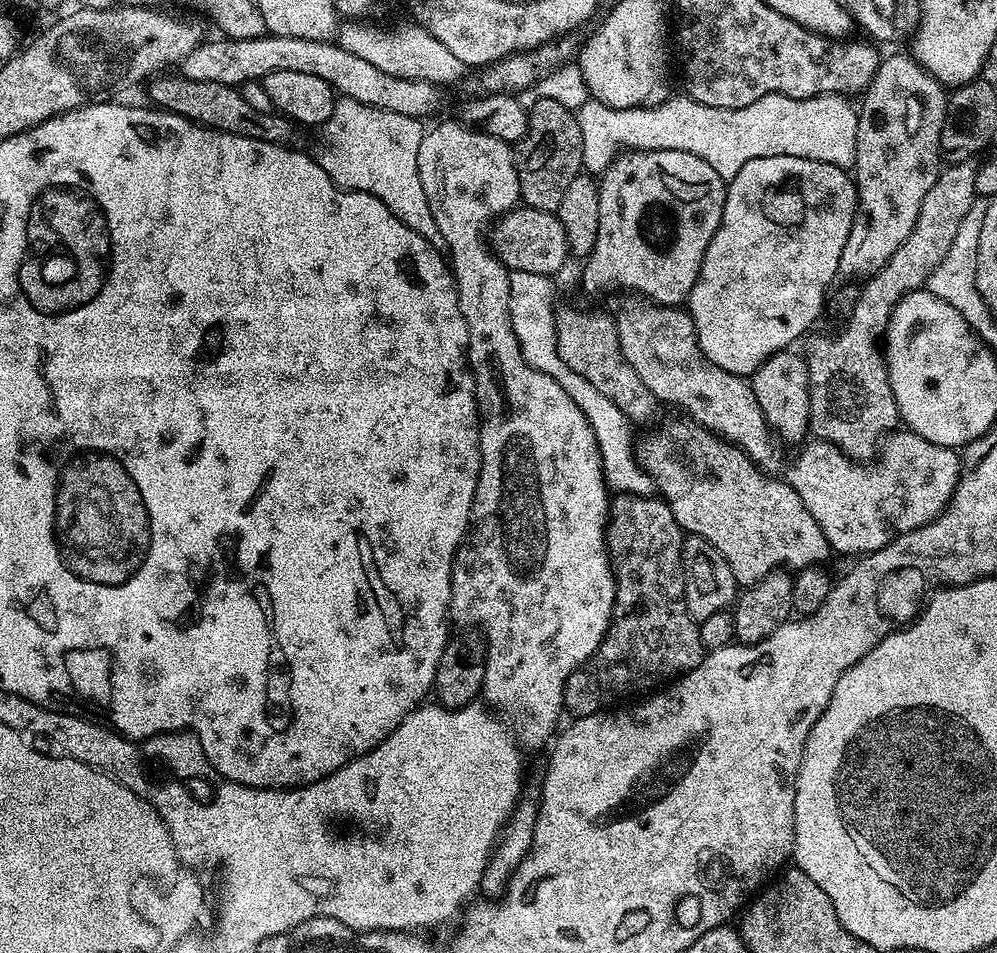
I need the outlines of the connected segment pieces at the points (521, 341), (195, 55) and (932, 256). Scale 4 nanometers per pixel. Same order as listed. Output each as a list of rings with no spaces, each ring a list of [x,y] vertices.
[[[512,272],[511,277],[512,325],[518,338],[518,346],[526,358],[526,362],[530,366],[534,366],[534,370],[554,378],[554,382],[558,382],[558,386],[562,386],[562,390],[566,390],[566,394],[570,394],[574,406],[578,406],[578,410],[582,410],[582,414],[586,414],[586,422],[590,422],[590,430],[594,430],[594,438],[598,442],[598,450],[602,458],[602,470],[604,471],[604,483],[616,494],[625,492],[631,496],[653,495],[654,485],[650,474],[637,459],[634,440],[632,444],[633,425],[624,417],[622,410],[618,410],[618,406],[614,406],[614,402],[610,402],[610,398],[606,398],[606,394],[601,394],[595,386],[590,386],[590,382],[586,382],[586,378],[582,378],[582,374],[574,374],[574,370],[570,370],[570,366],[566,366],[566,362],[562,362],[562,358],[558,354],[558,338],[556,337],[558,307],[556,308],[556,288],[552,285],[554,283],[553,277],[536,277],[534,274],[526,274],[525,272]]]
[[[271,34],[241,40],[219,39],[201,42],[197,48],[190,50],[182,62],[183,75],[195,80],[239,86],[251,80],[263,81],[264,76],[274,74],[274,70],[295,70],[302,74],[314,74],[314,78],[322,78],[322,82],[330,85],[333,92],[354,98],[354,102],[394,110],[394,114],[406,114],[415,120],[429,118],[444,104],[441,85],[386,74],[378,70],[378,66],[370,66],[370,62],[358,58],[358,54],[350,54],[350,50],[343,48],[339,42]]]
[[[972,162],[941,167],[934,186],[930,186],[926,198],[922,198],[922,210],[918,210],[918,222],[914,222],[910,238],[894,250],[886,266],[863,281],[864,289],[853,302],[844,329],[837,336],[807,337],[811,435],[840,449],[850,460],[871,461],[881,451],[885,437],[901,423],[894,390],[890,390],[888,367],[884,364],[884,334],[898,301],[906,294],[921,291],[930,274],[934,274],[934,266],[946,258],[946,250],[950,250],[962,218],[966,218],[970,206],[978,198],[975,177],[976,164]]]

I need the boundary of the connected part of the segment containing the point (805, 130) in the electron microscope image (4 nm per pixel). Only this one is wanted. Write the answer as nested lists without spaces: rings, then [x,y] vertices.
[[[687,94],[669,95],[661,104],[643,108],[611,108],[600,100],[589,98],[581,108],[575,109],[578,118],[578,130],[582,130],[583,171],[588,174],[602,174],[621,155],[622,150],[634,152],[685,152],[710,162],[714,170],[725,182],[733,180],[754,158],[771,156],[793,156],[810,158],[818,162],[833,164],[848,170],[856,163],[856,139],[858,138],[858,112],[853,101],[847,96],[815,96],[814,98],[790,98],[782,94],[766,94],[758,102],[741,108],[715,108],[706,106],[697,100],[691,100]]]

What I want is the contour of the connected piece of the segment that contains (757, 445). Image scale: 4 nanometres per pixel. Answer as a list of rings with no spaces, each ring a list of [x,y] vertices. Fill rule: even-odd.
[[[640,302],[637,308],[628,308],[621,316],[615,317],[618,330],[618,342],[622,346],[622,354],[626,354],[626,362],[634,366],[634,374],[646,382],[646,386],[656,395],[661,405],[673,404],[681,408],[683,415],[693,424],[700,424],[707,432],[720,437],[721,440],[740,448],[742,453],[760,468],[767,468],[776,454],[774,434],[758,406],[751,383],[743,376],[735,376],[722,366],[714,366],[706,354],[698,346],[698,338],[694,330],[694,322],[687,311],[680,306],[665,306],[651,302]]]

